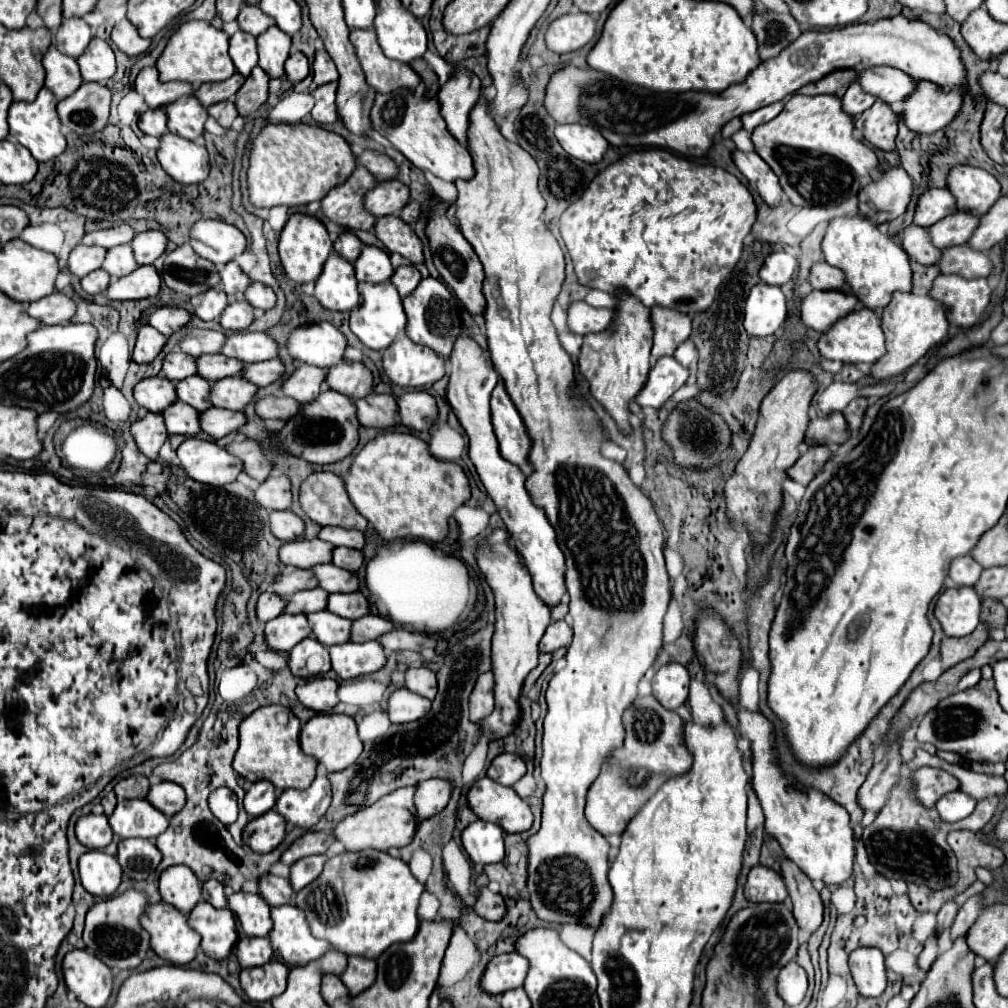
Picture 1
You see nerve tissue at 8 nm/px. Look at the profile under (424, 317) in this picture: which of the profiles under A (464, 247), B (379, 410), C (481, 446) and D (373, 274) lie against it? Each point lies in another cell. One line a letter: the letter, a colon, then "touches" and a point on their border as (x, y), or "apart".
A: touches (452, 292)
B: apart
C: touches (454, 344)
D: apart

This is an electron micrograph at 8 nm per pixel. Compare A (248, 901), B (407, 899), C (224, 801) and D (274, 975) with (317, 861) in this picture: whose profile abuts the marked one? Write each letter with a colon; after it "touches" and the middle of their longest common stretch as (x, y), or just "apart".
A: apart
B: touches (315, 879)
C: apart
D: apart

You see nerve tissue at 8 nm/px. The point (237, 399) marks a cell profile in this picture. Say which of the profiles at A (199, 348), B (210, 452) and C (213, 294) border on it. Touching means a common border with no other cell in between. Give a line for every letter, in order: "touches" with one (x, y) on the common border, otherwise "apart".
A: apart
B: apart
C: apart

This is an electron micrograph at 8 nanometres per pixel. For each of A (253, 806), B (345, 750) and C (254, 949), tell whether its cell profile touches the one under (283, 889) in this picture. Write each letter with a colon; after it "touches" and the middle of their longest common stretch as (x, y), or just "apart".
A: apart
B: apart
C: apart

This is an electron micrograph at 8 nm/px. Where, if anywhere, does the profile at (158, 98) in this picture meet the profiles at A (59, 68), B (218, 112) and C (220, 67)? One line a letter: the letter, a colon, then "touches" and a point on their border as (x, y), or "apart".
A: apart
B: apart
C: touches (171, 80)

